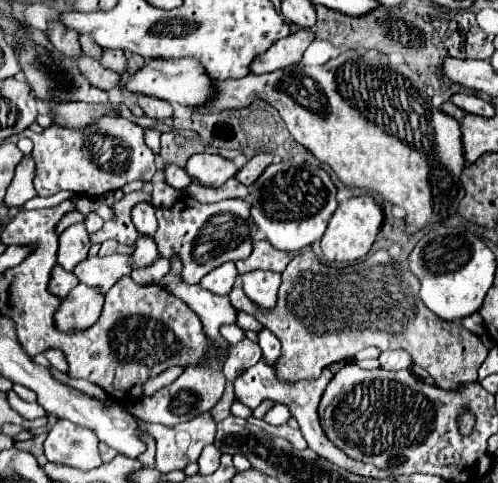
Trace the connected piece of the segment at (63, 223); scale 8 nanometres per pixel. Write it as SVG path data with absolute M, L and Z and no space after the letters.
M70 212L70 214L66 214L66 216L58 222L56 232L60 234L60 232L66 230L68 226L72 226L72 224L80 224L80 222L84 222L84 214L80 214L80 212Z

